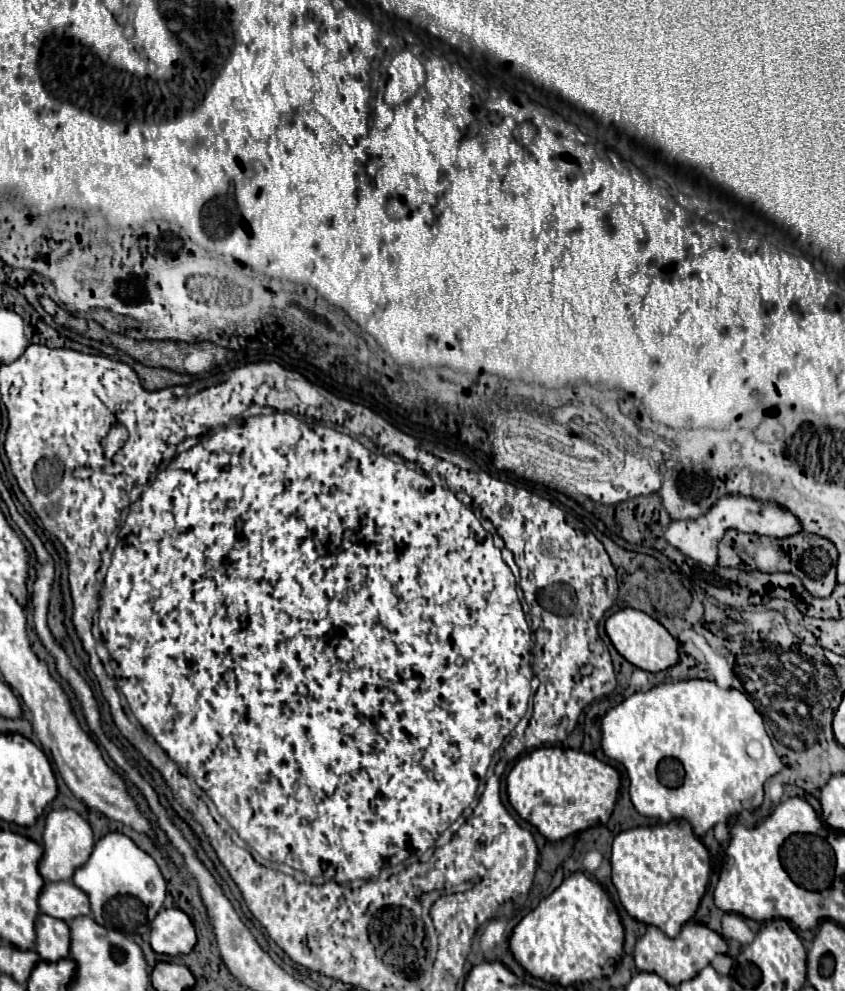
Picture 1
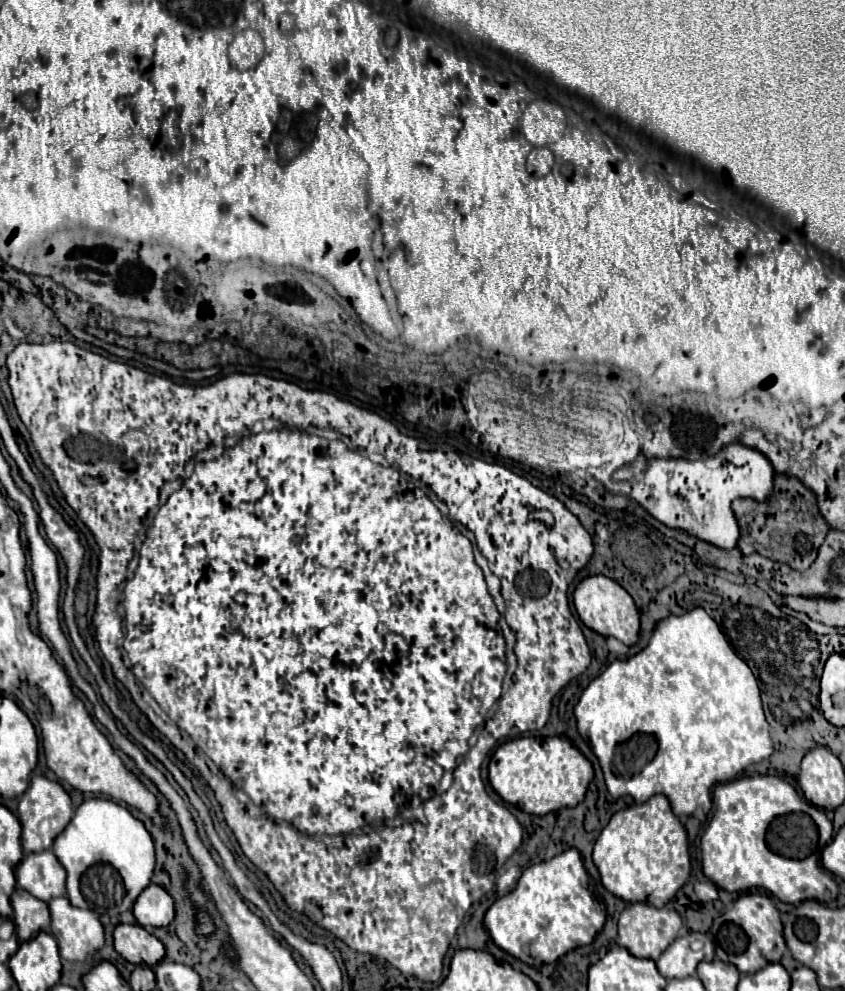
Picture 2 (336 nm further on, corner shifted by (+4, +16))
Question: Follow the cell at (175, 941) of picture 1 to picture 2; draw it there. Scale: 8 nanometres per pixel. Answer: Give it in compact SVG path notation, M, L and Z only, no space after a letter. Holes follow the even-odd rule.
M150 884L134 902L134 916L140 926L168 926L174 920L174 900L162 886Z

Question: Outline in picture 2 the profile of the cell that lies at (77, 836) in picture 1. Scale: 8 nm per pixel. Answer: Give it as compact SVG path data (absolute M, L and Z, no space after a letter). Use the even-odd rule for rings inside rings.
M32 776L28 790L20 798L18 816L20 816L20 822L24 818L22 850L24 854L30 854L30 852L50 850L58 832L62 832L62 828L66 828L66 824L70 822L70 816L74 816L74 810L72 810L70 796L58 782L52 782L46 776Z

